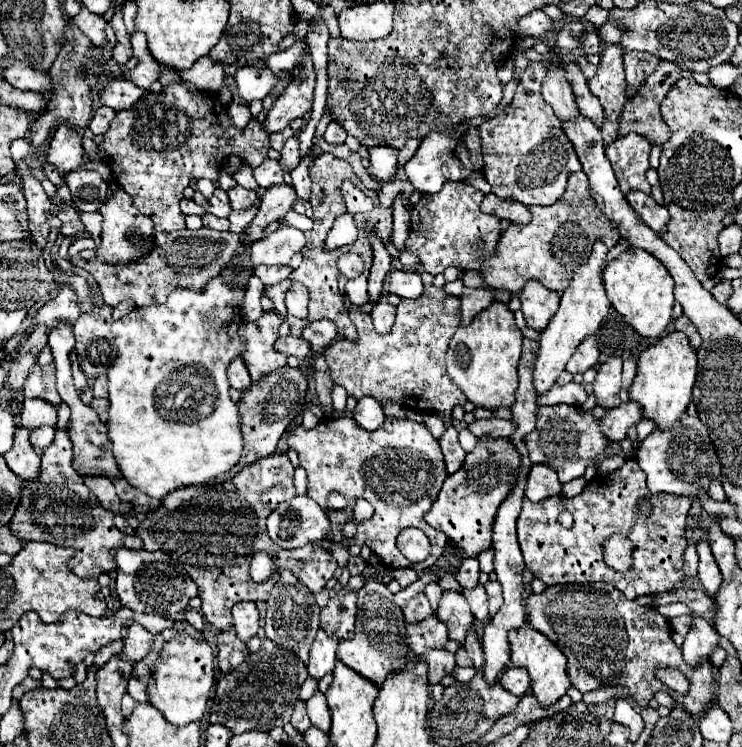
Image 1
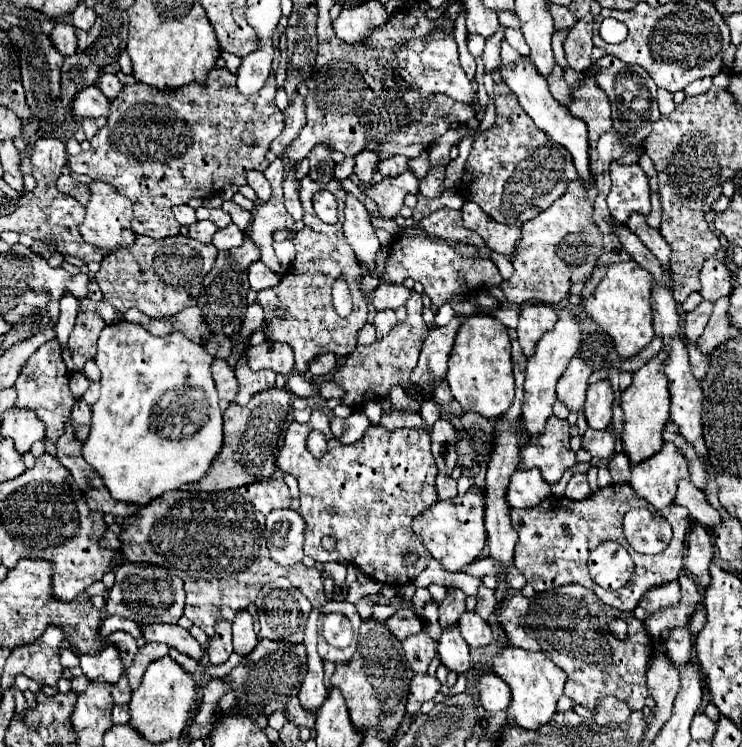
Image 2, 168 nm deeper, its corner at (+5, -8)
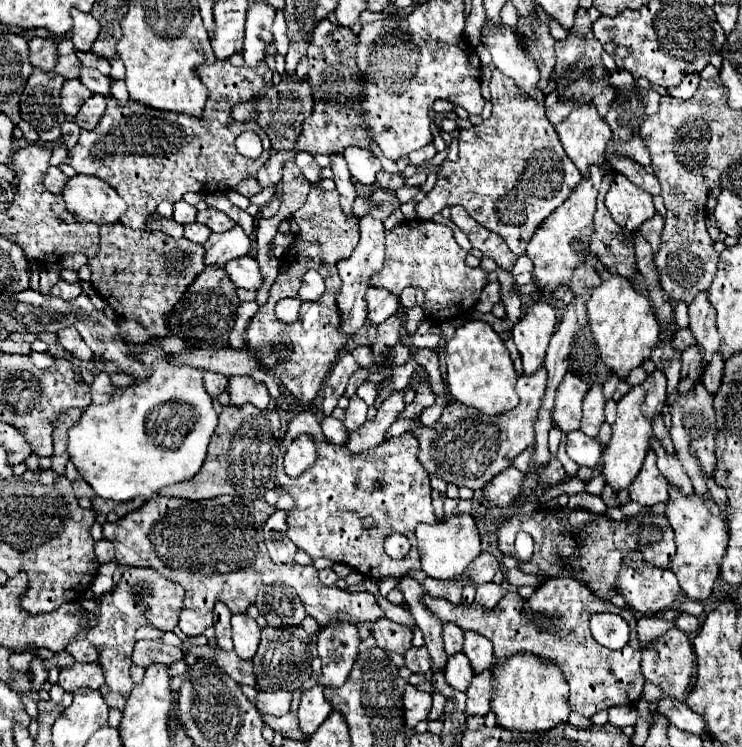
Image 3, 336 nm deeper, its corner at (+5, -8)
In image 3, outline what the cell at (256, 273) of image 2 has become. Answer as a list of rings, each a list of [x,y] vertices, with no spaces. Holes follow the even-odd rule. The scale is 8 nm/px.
[[[243,256],[243,258],[231,260],[231,262],[225,264],[225,270],[227,270],[229,278],[233,280],[233,284],[237,288],[259,290],[261,284],[263,284],[259,264],[257,264],[257,260],[253,256]]]

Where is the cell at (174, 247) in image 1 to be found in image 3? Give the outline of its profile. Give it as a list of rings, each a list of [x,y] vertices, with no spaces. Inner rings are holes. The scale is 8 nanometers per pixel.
[[[107,224],[99,230],[99,254],[87,260],[91,268],[91,284],[97,294],[115,310],[119,318],[139,322],[149,336],[163,336],[167,332],[165,316],[173,310],[175,302],[183,296],[183,292],[191,286],[195,276],[203,272],[203,254],[205,250],[199,244],[193,244],[185,238],[169,238],[163,232],[135,232],[133,228],[119,224]]]

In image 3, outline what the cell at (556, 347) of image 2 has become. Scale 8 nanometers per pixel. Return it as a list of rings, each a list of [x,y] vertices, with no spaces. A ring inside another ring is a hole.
[[[541,368],[531,376],[521,376],[515,384],[515,392],[519,396],[519,404],[497,416],[481,414],[475,408],[467,408],[459,402],[449,402],[441,414],[441,418],[433,426],[425,426],[421,422],[411,426],[411,434],[419,440],[419,462],[423,464],[429,476],[441,478],[445,484],[467,486],[471,490],[485,488],[499,472],[507,470],[513,464],[513,458],[527,450],[533,444],[533,422],[541,408],[541,400],[545,394],[547,370]]]

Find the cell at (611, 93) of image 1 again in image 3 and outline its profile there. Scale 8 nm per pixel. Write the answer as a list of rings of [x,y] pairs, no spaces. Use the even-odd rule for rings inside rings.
[[[593,104],[577,106],[555,126],[555,132],[583,178],[589,176],[589,166],[601,166],[605,162],[605,146],[611,138],[611,128],[597,114]]]

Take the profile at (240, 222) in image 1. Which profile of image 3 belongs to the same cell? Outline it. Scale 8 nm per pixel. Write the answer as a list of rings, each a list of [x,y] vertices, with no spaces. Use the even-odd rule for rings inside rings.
[[[233,226],[223,234],[211,234],[209,240],[203,244],[203,248],[205,248],[205,266],[223,268],[229,260],[249,254],[251,240],[239,226]]]

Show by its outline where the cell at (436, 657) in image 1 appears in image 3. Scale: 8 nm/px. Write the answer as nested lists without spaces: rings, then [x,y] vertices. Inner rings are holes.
[[[407,686],[403,694],[403,716],[405,724],[409,728],[415,728],[421,720],[427,718],[427,712],[431,710],[431,694],[429,692],[419,692],[415,686]]]

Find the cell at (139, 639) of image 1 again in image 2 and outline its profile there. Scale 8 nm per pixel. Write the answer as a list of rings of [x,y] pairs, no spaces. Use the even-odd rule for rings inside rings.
[[[117,644],[107,646],[105,650],[101,650],[95,656],[81,654],[79,658],[81,658],[79,666],[83,668],[83,674],[89,680],[105,680],[109,684],[115,684],[119,680],[119,676],[125,672],[121,650]]]

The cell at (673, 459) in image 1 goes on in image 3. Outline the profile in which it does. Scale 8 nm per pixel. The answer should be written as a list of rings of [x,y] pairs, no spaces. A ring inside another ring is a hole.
[[[649,450],[643,462],[643,468],[639,472],[639,476],[633,480],[633,484],[629,486],[629,496],[633,502],[641,504],[641,506],[653,506],[659,502],[667,502],[669,500],[669,482],[667,478],[659,472],[659,468],[655,466],[655,452]]]

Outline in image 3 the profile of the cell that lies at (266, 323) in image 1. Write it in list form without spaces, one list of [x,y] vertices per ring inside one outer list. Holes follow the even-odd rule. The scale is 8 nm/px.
[[[231,376],[229,378],[229,398],[231,398],[231,406],[245,406],[245,404],[253,404],[255,408],[263,410],[269,404],[269,392],[265,388],[265,384],[255,382],[253,378],[247,376]]]

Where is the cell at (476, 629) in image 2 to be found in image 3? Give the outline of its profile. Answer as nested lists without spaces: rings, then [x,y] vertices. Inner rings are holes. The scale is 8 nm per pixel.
[[[465,632],[463,652],[469,658],[475,674],[483,672],[483,670],[491,670],[493,664],[495,664],[491,640],[487,640],[485,636],[481,636],[477,632]]]

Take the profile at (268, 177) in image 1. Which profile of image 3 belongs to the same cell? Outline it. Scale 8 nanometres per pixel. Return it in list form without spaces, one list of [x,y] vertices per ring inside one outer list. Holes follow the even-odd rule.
[[[245,178],[245,180],[239,182],[237,188],[233,188],[233,190],[239,192],[241,196],[245,196],[245,198],[251,198],[251,196],[255,196],[255,194],[261,192],[261,186],[259,186],[259,182],[257,182],[255,178]]]

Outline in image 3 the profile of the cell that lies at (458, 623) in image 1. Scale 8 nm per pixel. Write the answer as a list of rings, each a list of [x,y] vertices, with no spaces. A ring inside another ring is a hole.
[[[463,652],[449,658],[445,680],[449,686],[453,686],[459,692],[465,692],[469,688],[469,684],[473,680],[473,668],[471,668],[471,664]]]

